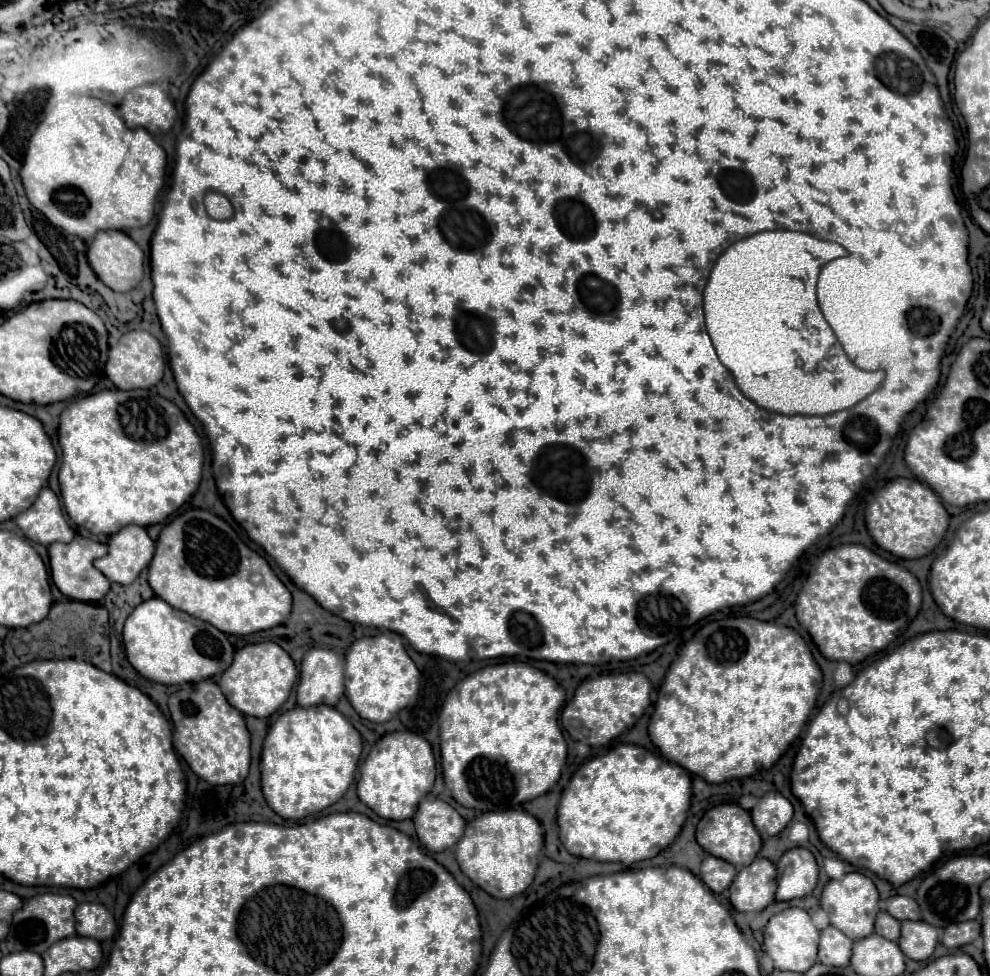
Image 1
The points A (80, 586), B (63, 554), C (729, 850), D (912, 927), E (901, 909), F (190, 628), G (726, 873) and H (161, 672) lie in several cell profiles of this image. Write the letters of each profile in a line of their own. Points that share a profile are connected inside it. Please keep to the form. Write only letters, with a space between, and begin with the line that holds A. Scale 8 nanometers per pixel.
A B
C
D
E
F H
G

